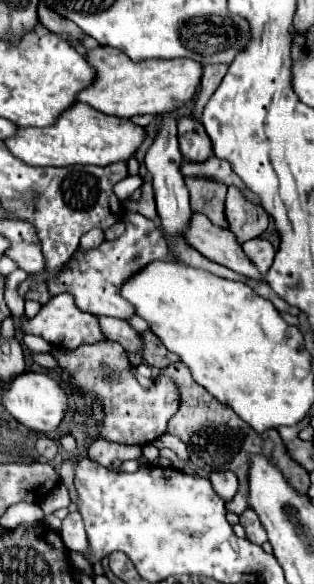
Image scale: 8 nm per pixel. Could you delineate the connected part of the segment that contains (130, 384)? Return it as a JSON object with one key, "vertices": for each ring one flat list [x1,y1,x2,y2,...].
{"vertices":[[102,341,98,345,82,345,74,351,54,349,52,355,64,371,70,371,74,383,82,387,88,403,98,397,104,405,106,419,102,435,114,443,148,445,166,433,166,425,180,405,180,391,176,383,164,375,158,375,152,387,144,389,130,373,130,361,122,345,114,341]]}

